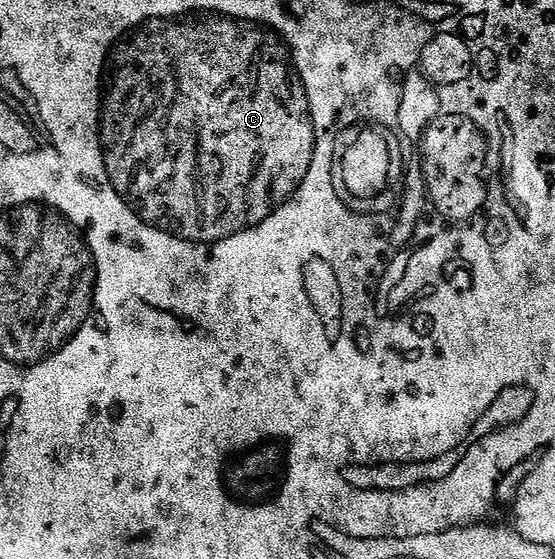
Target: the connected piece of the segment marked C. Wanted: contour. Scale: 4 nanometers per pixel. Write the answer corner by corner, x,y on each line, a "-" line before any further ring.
199,18
196,20
199,20
196,24
187,24
191,22
163,22
158,26
147,26
134,34
128,35
114,49
113,68
115,64
115,73
112,76
110,73
109,87
106,89
103,101
101,139
103,142
105,166
111,179
111,192
115,192
115,196
119,196
119,204
123,204
123,208
127,208
127,212
131,212
131,216
135,216
135,220
139,220
139,224
143,224
143,228
151,228
151,232
159,232
159,236
167,236
167,240
175,240
175,232
183,232
183,224
187,224
187,220
179,220
179,216
187,216
187,204
191,204
191,200
187,200
187,192
191,192
191,188
187,188
187,184
227,184
227,188
235,188
235,192
239,192
239,188
243,188
243,192
255,192
255,184
299,184
305,182
305,174
309,174
309,166
313,162
313,154
315,153
315,127
313,126
307,91
303,85
303,79
300,78
295,70
294,63
289,55
289,49
282,39
276,33
262,26
230,18

